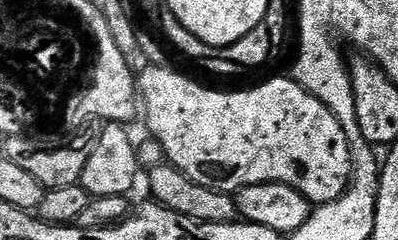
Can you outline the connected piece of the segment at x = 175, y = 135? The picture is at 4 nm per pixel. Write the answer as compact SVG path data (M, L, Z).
M149 64L145 69L138 71L137 94L142 105L143 102L147 105L147 126L151 129L152 136L159 141L160 148L167 153L166 161L177 167L185 176L189 176L189 180L193 180L205 188L213 188L223 194L234 195L236 192L245 189L246 186L252 186L253 184L280 182L304 194L312 204L322 204L340 198L346 192L351 181L353 173L351 145L347 143L347 137L337 120L337 116L333 116L333 112L329 112L329 108L325 108L325 104L321 104L321 100L317 100L308 90L298 86L290 77L275 78L272 82L263 82L260 86L253 87L252 90L235 90L232 94L226 94L223 90L206 90L205 87L198 86L193 79L186 78L183 74L174 74L171 70L162 70L155 64Z

